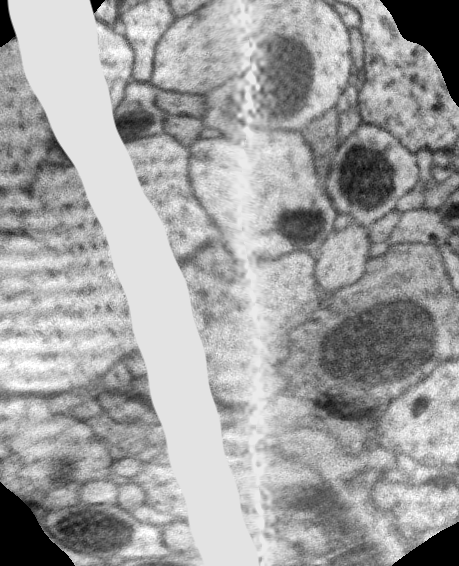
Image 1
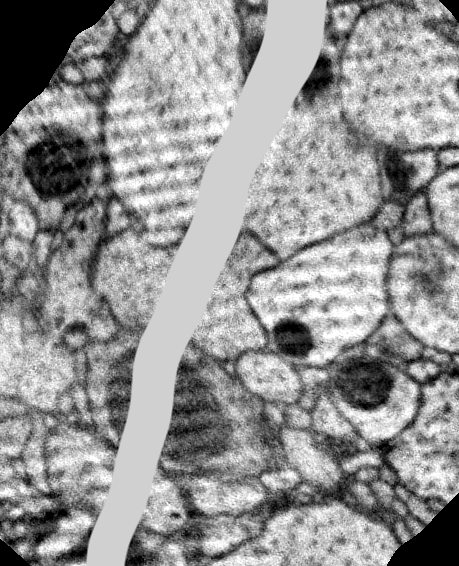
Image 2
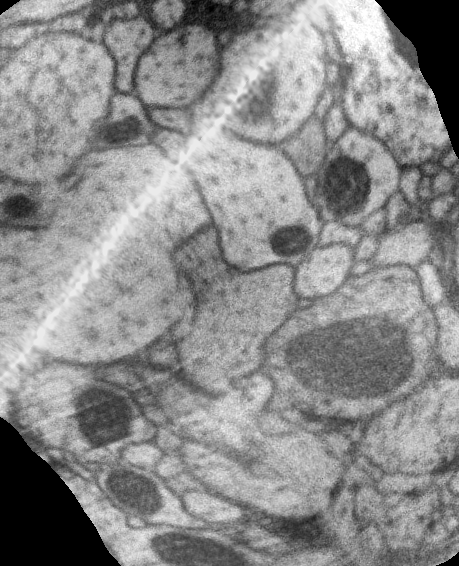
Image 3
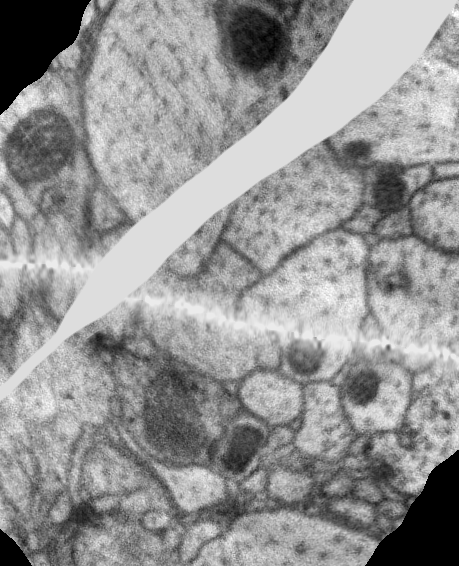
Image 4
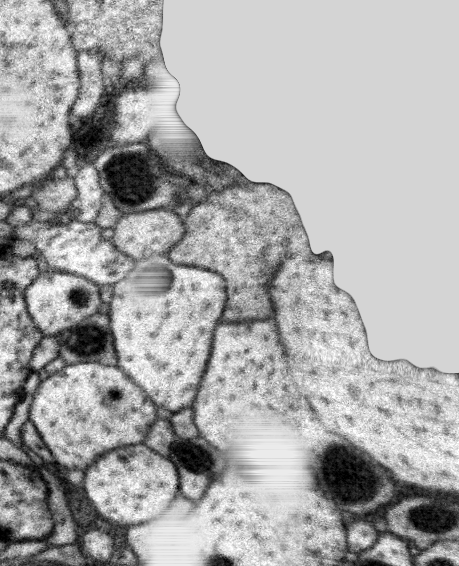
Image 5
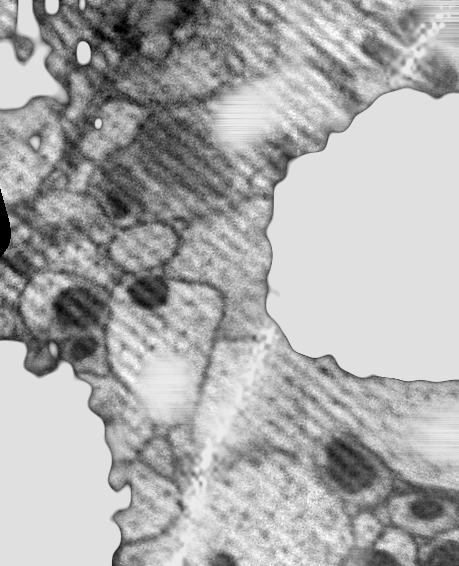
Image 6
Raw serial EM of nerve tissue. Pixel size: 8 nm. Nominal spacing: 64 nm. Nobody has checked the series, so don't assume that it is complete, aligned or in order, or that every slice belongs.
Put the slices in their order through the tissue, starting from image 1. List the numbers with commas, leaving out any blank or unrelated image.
1, 3, 2, 6, 4, 5

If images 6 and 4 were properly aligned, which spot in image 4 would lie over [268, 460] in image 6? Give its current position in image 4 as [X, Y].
[350, 141]

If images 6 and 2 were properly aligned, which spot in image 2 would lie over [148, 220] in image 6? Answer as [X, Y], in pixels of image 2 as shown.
[248, 393]

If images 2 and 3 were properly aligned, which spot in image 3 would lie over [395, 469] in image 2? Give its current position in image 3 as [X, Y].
[426, 162]

